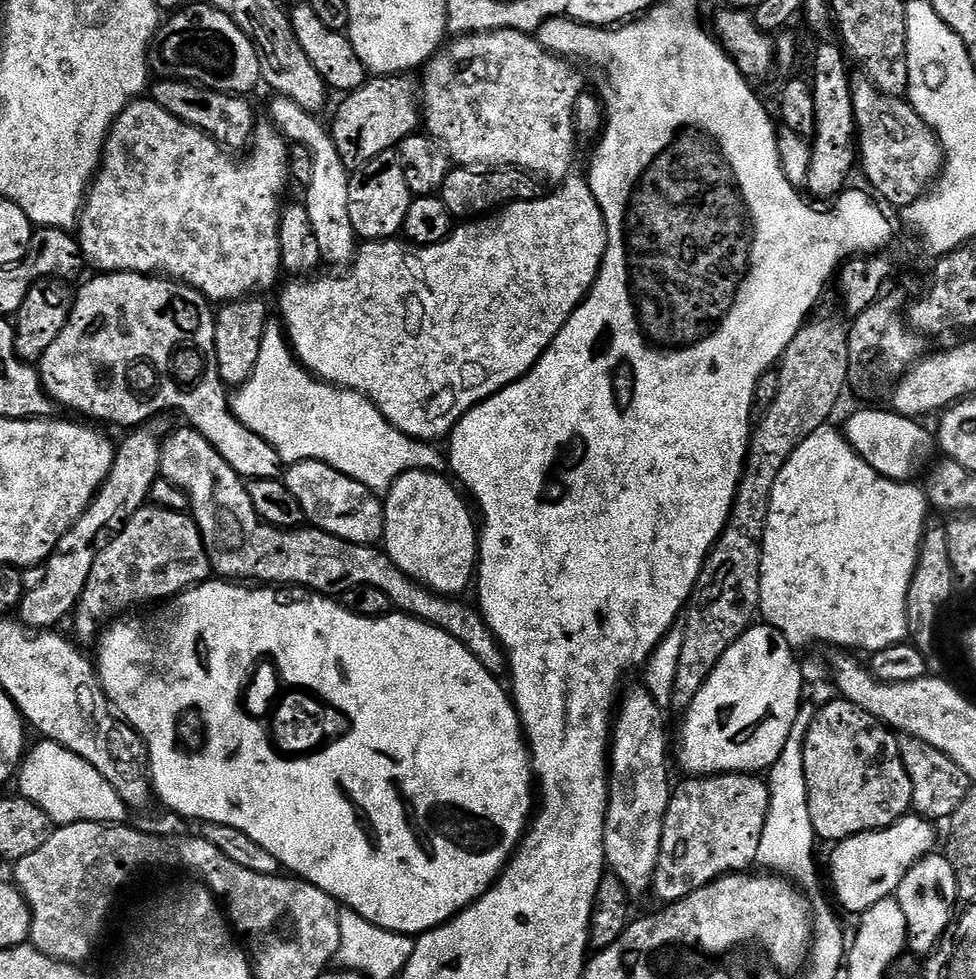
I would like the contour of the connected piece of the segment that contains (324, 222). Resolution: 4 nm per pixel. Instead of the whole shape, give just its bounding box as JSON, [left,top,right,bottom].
[271,96,358,266]

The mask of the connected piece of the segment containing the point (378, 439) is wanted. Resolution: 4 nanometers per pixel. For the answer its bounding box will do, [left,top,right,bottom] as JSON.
[230,323,446,493]

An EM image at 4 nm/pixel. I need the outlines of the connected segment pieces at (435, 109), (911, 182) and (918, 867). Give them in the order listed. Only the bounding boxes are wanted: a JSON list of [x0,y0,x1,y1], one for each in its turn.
[[422,28,584,182],[852,79,944,210],[894,855,958,953]]

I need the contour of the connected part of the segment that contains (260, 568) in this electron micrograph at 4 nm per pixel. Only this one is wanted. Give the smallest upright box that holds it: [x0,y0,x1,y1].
[160,427,505,674]

